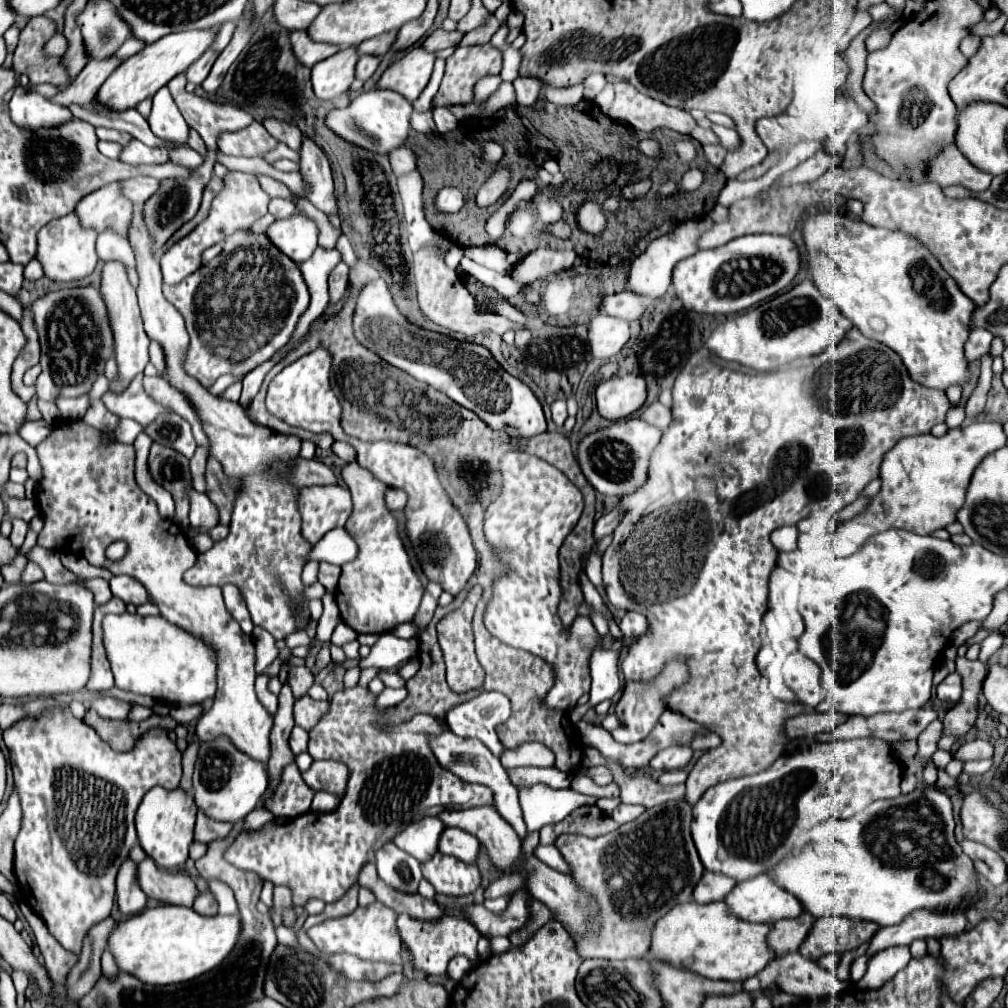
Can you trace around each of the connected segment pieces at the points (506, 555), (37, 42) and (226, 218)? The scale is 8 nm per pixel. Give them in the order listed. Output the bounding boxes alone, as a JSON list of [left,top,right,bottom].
[[484,451,602,711],[14,15,70,85],[162,173,270,285]]

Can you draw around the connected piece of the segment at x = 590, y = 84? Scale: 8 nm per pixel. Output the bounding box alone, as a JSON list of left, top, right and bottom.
[584,73,606,99]

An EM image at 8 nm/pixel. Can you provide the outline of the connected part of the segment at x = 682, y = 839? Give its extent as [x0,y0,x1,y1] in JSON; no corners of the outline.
[556,797,704,959]

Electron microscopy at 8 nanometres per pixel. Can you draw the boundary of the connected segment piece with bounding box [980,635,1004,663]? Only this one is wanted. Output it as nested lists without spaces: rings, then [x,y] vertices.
[[[990,635],[990,637],[986,637],[986,639],[982,641],[982,651],[980,651],[980,661],[982,661],[982,663],[986,663],[986,661],[990,659],[990,655],[1000,649],[1002,639],[1004,639],[1002,635]]]

